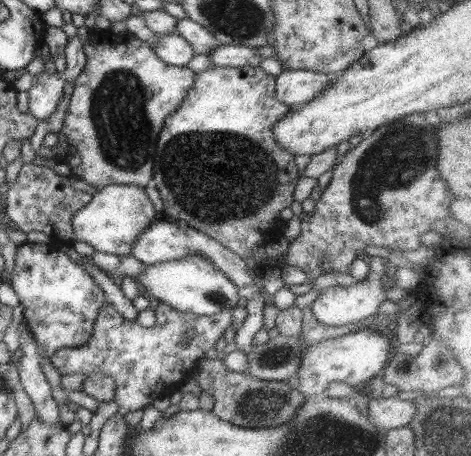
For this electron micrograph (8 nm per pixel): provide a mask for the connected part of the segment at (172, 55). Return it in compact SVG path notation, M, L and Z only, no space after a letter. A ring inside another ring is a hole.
M177 33L154 34L150 48L167 65L186 66L194 55L191 46Z

